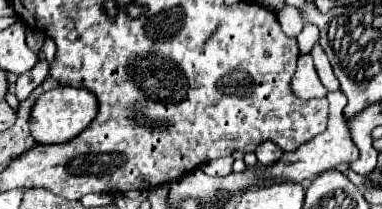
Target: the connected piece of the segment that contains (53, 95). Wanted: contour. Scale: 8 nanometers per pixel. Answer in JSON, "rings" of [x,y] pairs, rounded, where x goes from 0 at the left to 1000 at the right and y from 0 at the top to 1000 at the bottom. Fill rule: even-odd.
{"rings":[[[152,411],[141,431],[115,440],[79,545],[79,632],[99,689],[168,689],[199,660],[257,545],[257,478],[225,421],[194,411]]]}

